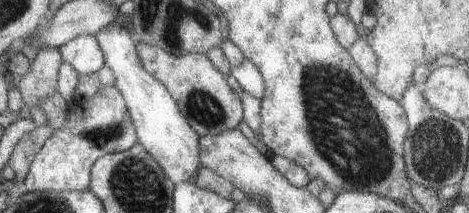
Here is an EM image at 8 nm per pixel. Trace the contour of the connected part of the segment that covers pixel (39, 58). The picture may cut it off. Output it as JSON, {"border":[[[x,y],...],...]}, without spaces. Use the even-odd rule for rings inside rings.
{"border":[[[49,47],[37,51],[30,71],[16,82],[27,109],[43,107],[44,101],[56,94],[62,62],[59,49]]]}

